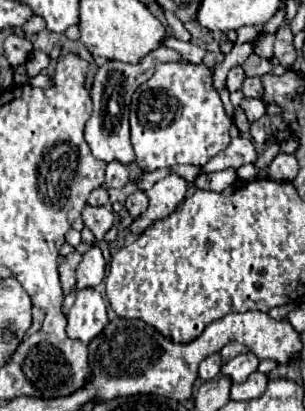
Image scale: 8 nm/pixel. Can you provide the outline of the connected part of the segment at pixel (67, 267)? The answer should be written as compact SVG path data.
M72 251L70 255L66 255L60 263L60 281L62 281L62 289L64 293L70 293L74 289L74 271L76 265L82 261L82 255L78 251Z

